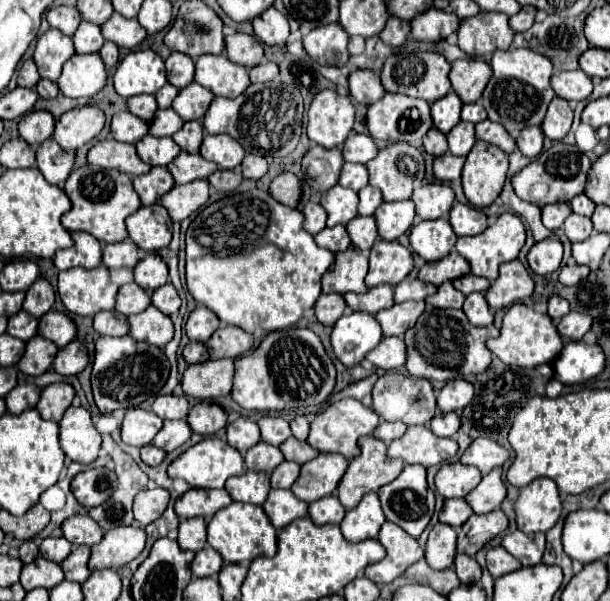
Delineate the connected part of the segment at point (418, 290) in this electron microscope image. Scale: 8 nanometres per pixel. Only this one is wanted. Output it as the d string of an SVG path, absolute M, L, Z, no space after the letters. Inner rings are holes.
M402 280L400 284L394 286L394 302L400 304L400 302L406 302L406 300L424 300L426 296L434 294L436 292L436 286L432 284L426 284L422 280Z

